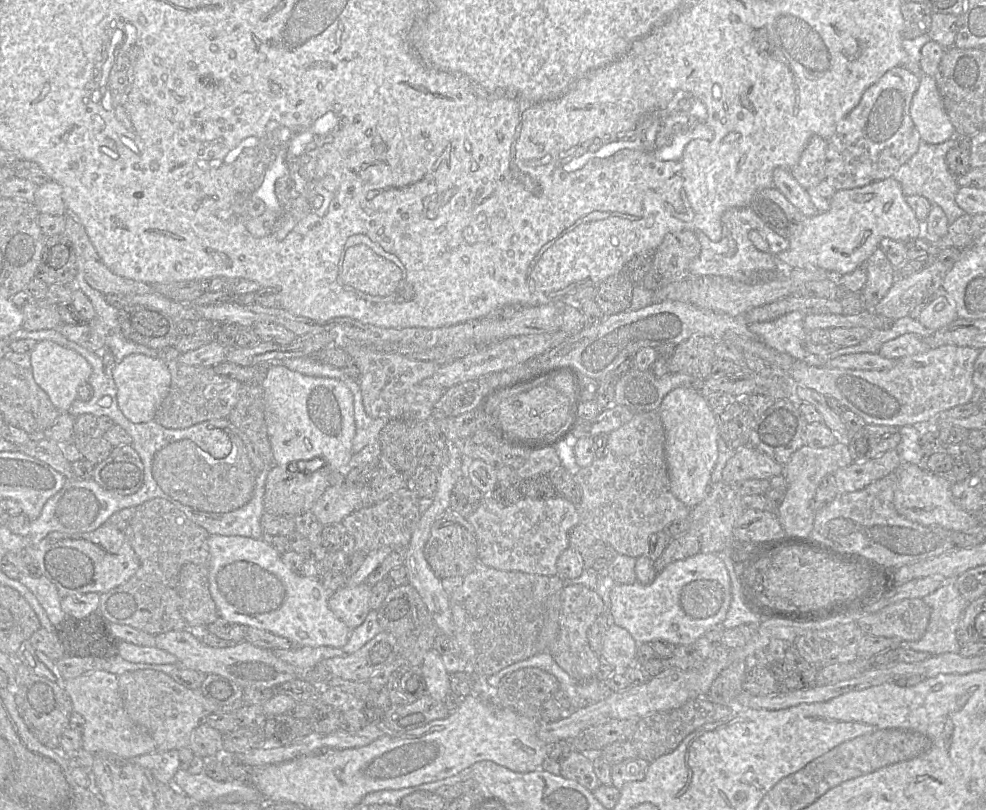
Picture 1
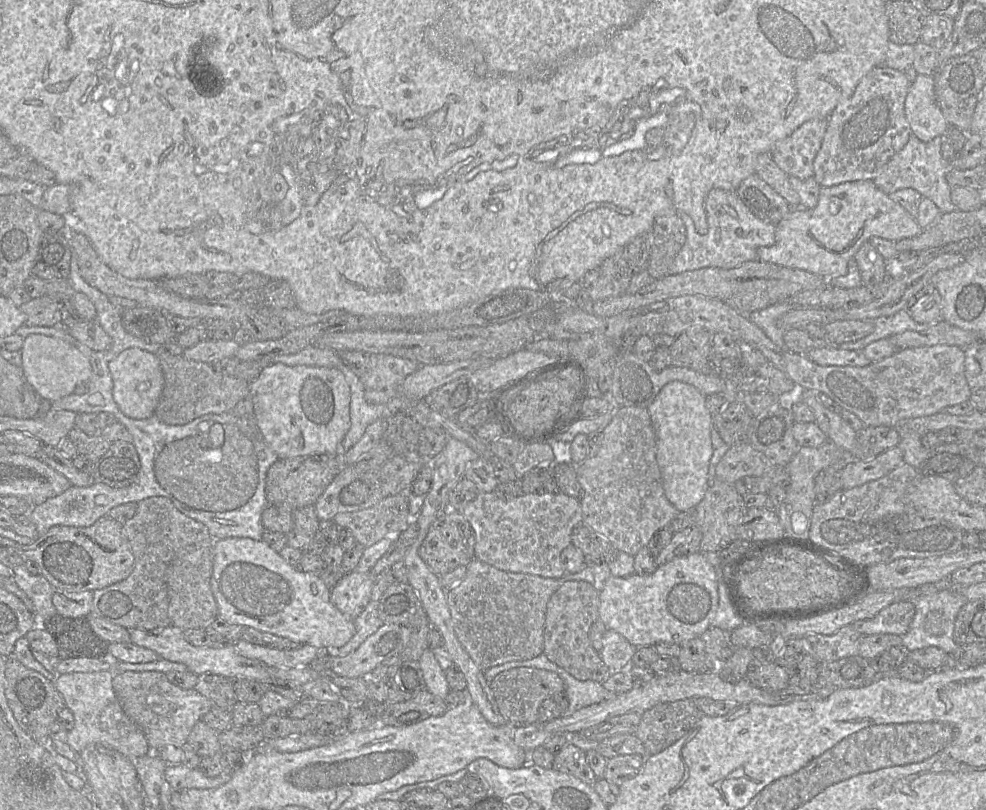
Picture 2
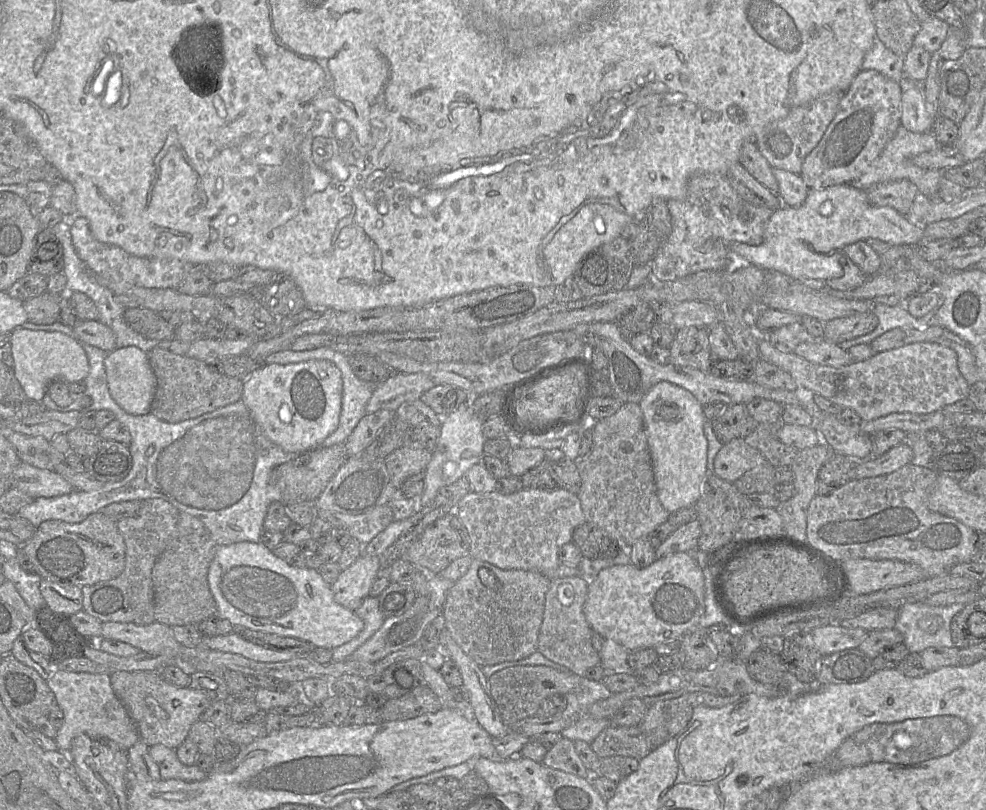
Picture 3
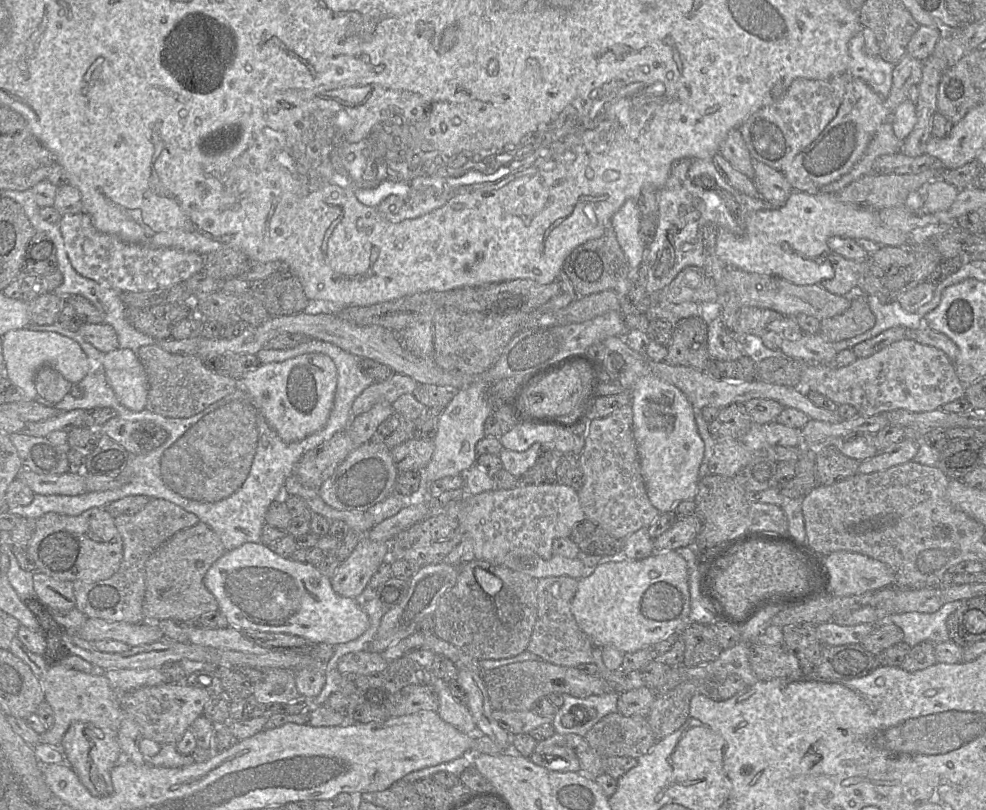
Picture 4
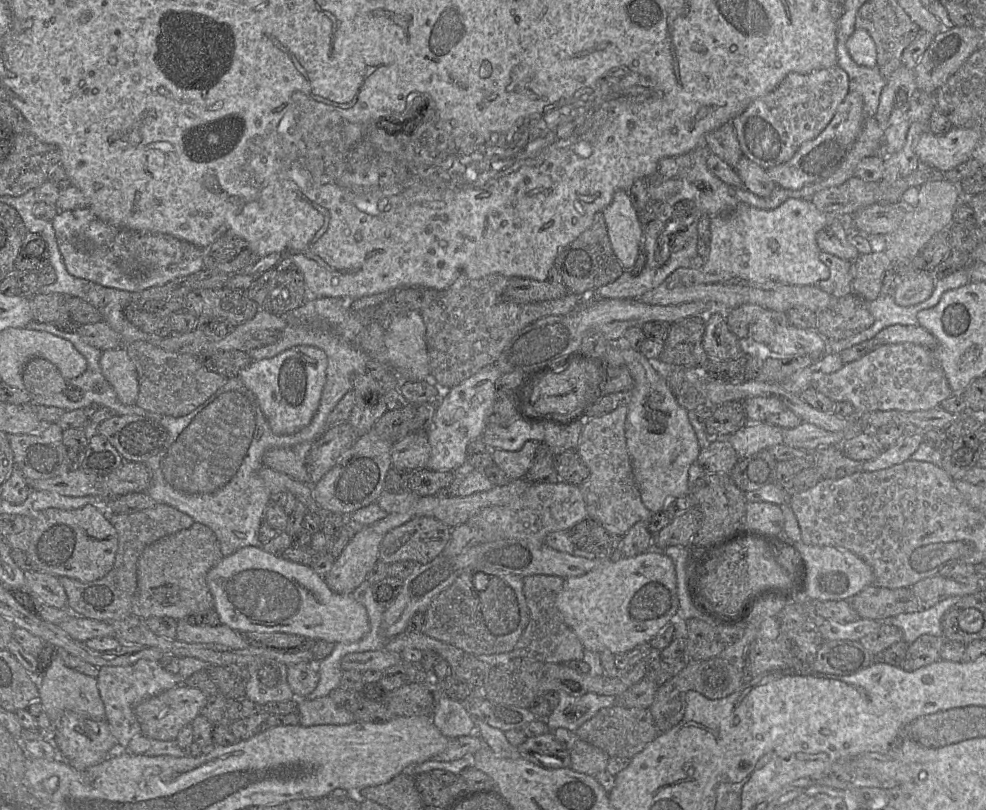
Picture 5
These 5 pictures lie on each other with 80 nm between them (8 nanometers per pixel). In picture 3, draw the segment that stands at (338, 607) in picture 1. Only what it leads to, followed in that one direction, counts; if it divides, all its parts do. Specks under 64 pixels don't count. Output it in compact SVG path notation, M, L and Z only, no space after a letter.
M361 554L353 564L341 571L331 585L334 600L351 611L358 609L363 600L370 595L379 569L379 556Z

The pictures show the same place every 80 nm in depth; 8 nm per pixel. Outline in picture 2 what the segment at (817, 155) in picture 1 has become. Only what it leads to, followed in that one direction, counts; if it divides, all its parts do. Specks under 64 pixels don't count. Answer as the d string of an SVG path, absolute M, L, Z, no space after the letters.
M827 118L812 119L804 122L792 134L775 144L769 153L771 158L789 176L801 179L812 178L814 174L813 161L821 147L827 125Z

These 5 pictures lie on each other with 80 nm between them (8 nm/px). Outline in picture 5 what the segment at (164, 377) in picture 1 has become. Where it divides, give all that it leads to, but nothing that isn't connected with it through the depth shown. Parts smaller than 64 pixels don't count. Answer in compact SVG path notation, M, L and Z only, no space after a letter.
M125 347L102 351L100 368L119 400L135 405L139 394L138 376Z

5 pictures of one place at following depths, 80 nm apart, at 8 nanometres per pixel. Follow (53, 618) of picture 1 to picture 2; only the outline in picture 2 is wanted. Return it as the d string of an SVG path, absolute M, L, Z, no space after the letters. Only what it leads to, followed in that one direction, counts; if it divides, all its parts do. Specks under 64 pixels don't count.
M24 565L13 567L12 579L33 603L34 629L43 629L43 622L58 614L52 602L52 594L56 588L44 576L32 575Z

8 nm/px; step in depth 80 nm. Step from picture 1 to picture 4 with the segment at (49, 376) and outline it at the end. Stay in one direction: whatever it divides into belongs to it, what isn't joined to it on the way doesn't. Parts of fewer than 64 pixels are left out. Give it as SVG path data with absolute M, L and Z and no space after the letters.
M25 328L6 332L1 337L5 362L5 378L18 387L25 400L36 400L35 374L42 366L59 372L70 383L80 382L88 372L88 359L81 346L74 340L56 332L32 331Z

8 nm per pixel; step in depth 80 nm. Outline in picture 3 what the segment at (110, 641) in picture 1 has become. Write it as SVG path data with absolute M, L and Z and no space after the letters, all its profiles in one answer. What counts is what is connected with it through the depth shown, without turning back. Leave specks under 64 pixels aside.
M47 606L36 612L37 629L51 642L50 660L56 664L70 658L84 656L90 638L82 635L71 623L69 616L57 614Z

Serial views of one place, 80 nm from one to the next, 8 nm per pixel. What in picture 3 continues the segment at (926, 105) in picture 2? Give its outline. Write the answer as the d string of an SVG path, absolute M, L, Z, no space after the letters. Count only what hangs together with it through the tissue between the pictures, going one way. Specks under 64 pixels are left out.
M919 81L917 87L902 92L901 97L901 126L914 133L932 131L935 120L925 106L923 83Z

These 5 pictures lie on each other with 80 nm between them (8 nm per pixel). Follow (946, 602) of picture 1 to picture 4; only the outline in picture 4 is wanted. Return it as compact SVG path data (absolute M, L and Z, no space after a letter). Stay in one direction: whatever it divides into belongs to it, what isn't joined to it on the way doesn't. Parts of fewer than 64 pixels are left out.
M960 600L945 603L932 613L907 612L887 616L887 621L900 627L904 633L903 641L911 648L929 641L934 644L950 640L946 621L948 616L961 605Z

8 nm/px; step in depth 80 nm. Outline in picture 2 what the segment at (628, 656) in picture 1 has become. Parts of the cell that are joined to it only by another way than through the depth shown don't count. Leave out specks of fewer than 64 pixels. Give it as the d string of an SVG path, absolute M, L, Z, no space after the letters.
M607 630L602 638L600 657L602 663L611 672L626 670L631 664L631 659L636 649L622 635L613 630Z

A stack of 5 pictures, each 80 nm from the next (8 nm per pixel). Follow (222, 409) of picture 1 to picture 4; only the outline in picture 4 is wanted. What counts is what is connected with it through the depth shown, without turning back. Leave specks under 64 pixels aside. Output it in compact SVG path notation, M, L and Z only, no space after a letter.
M156 345L142 346L136 354L148 378L146 409L167 418L190 418L240 386L238 381L209 370L196 354L176 355Z

